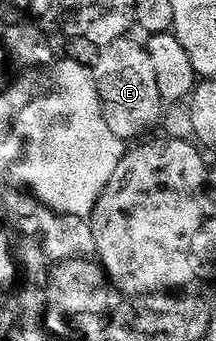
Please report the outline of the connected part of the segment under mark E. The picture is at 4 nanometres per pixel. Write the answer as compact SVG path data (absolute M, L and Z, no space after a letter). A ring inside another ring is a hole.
M131 36L116 38L99 48L95 61L92 61L92 76L95 89L99 95L100 108L105 118L106 125L115 136L125 141L132 137L142 137L148 129L158 121L164 100L158 93L155 84L154 69L151 66L149 54L146 53L140 41Z

